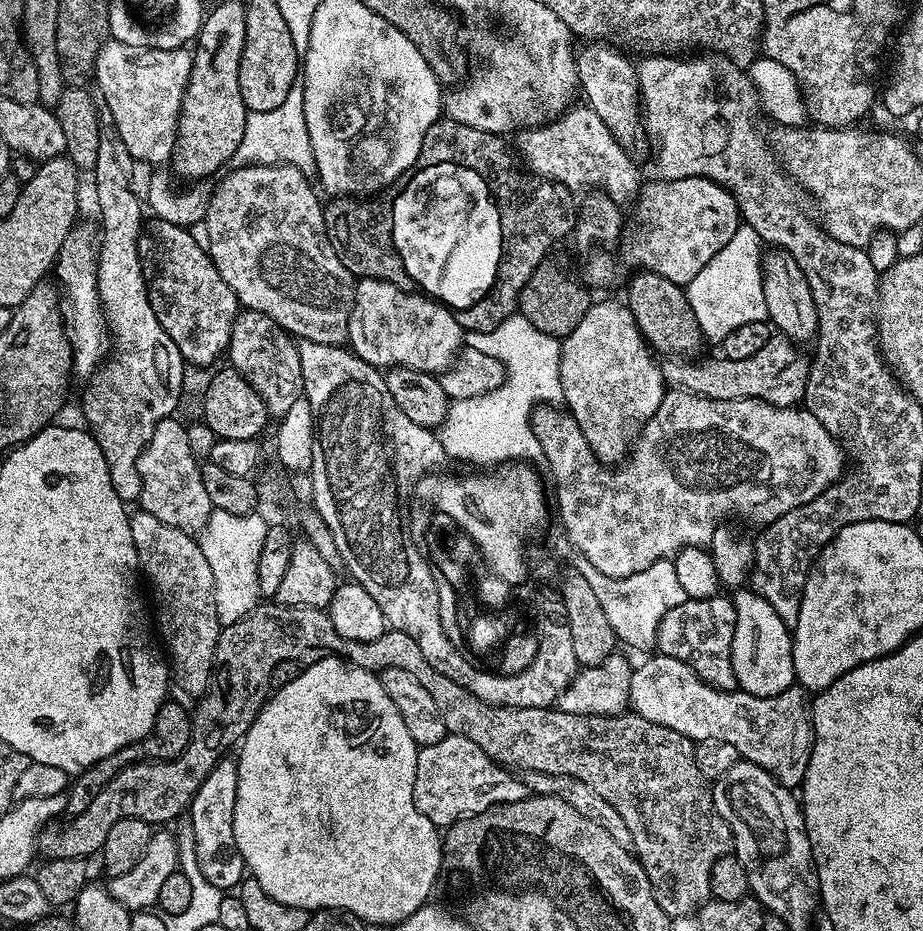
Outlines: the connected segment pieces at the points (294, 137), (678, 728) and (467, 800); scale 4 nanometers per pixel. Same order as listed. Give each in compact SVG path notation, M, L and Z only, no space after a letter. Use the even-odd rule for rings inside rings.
M298 81L291 87L278 110L252 111L246 118L242 130L241 145L234 152L229 165L232 168L244 168L247 165L290 164L307 176L315 175L316 163L310 147L309 131L306 130L304 86Z
M652 654L645 664L636 664L630 678L631 711L641 716L646 722L654 722L658 726L666 726L693 742L717 740L730 742L734 750L738 750L741 758L756 764L775 778L776 783L783 784L789 790L796 790L804 783L804 775L812 753L812 717L810 700L805 689L799 686L785 687L776 696L751 696L749 692L719 692L712 688L694 670L686 666L686 662L678 662L678 658Z
M446 734L438 742L425 744L418 751L418 770L414 774L416 809L441 829L447 830L458 821L465 820L467 816L478 816L496 804L518 802L528 795L530 789L519 775L491 760L485 752L478 750L478 746L474 746L474 742L470 742L470 738Z

